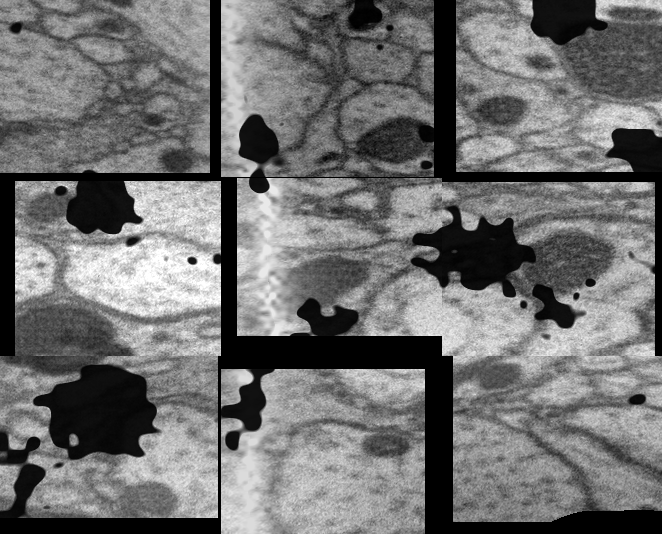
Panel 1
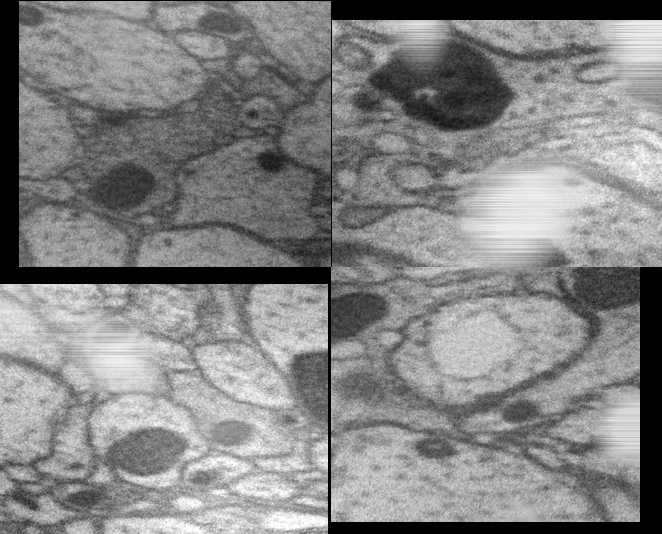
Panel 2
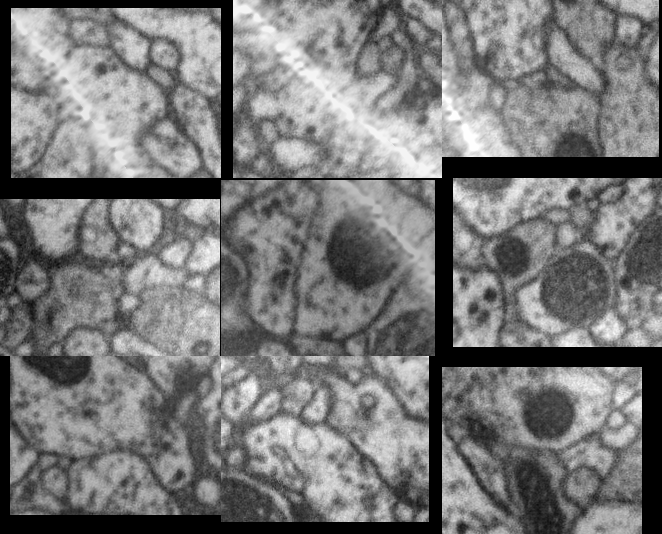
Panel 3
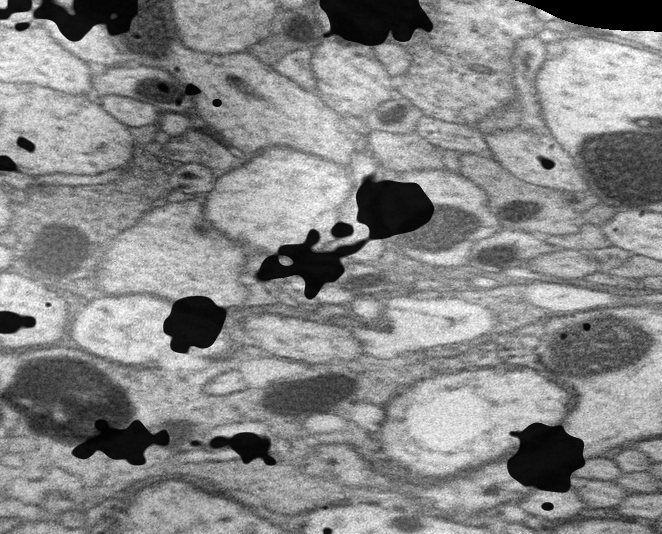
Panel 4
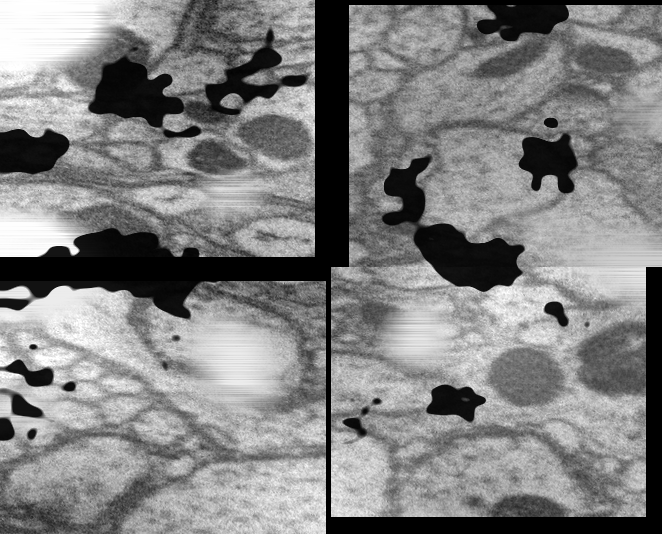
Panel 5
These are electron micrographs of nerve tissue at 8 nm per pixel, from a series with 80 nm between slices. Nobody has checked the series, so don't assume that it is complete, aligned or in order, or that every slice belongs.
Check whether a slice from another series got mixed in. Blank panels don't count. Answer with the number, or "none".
3

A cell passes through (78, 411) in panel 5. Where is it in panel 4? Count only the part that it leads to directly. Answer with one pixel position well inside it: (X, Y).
(649, 507)

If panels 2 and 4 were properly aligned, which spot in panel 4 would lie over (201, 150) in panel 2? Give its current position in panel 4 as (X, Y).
(135, 218)

